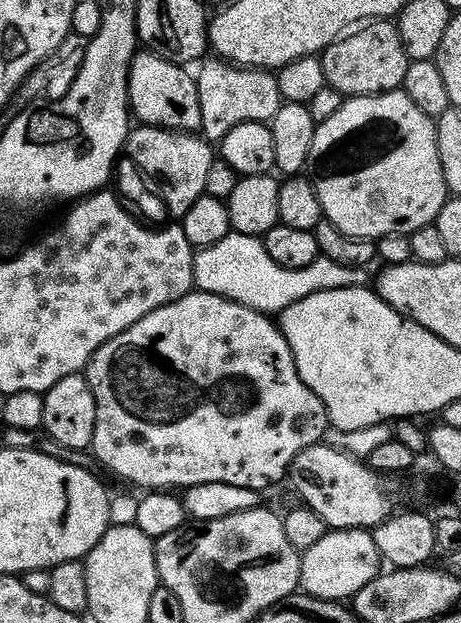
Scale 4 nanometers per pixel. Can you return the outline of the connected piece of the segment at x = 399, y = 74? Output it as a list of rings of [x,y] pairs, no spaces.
[[[367,20],[323,49],[321,61],[324,83],[344,96],[354,96],[383,94],[387,90],[402,87],[409,59],[401,44],[399,27],[394,21]]]

